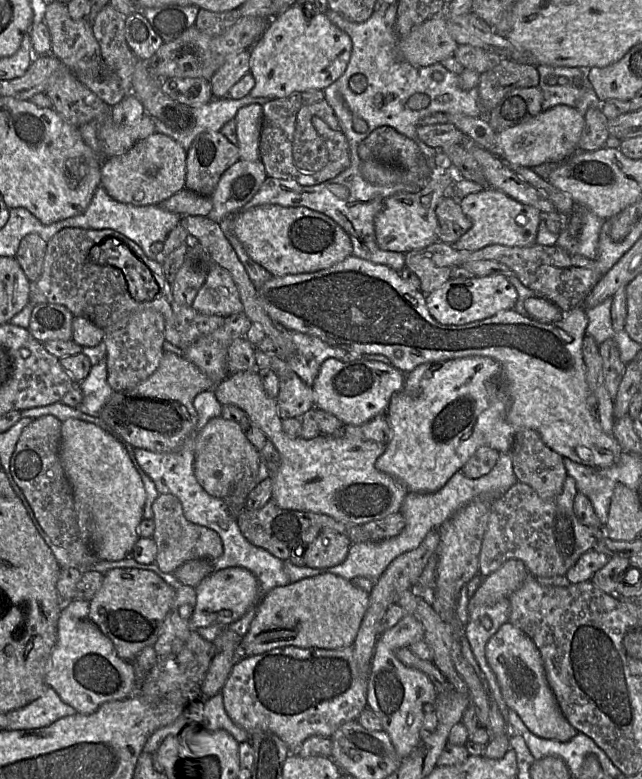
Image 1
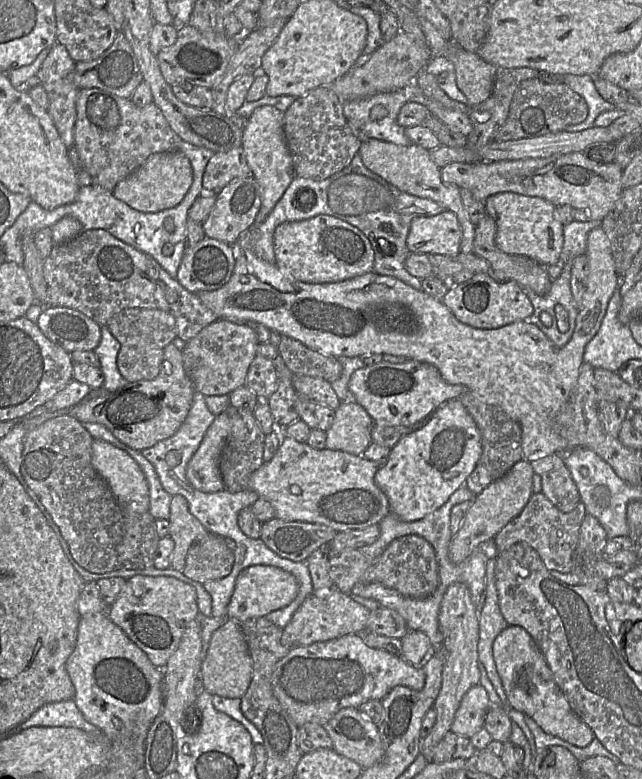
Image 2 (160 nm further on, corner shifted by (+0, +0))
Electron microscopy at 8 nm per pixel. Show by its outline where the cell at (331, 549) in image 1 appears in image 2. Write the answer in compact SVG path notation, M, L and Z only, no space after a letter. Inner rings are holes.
M406 535L393 540L381 555L374 558L352 549L329 557L328 562L331 580L345 594L350 594L356 584L380 583L404 596L424 599L432 595L439 585L435 550L427 540L417 535Z

